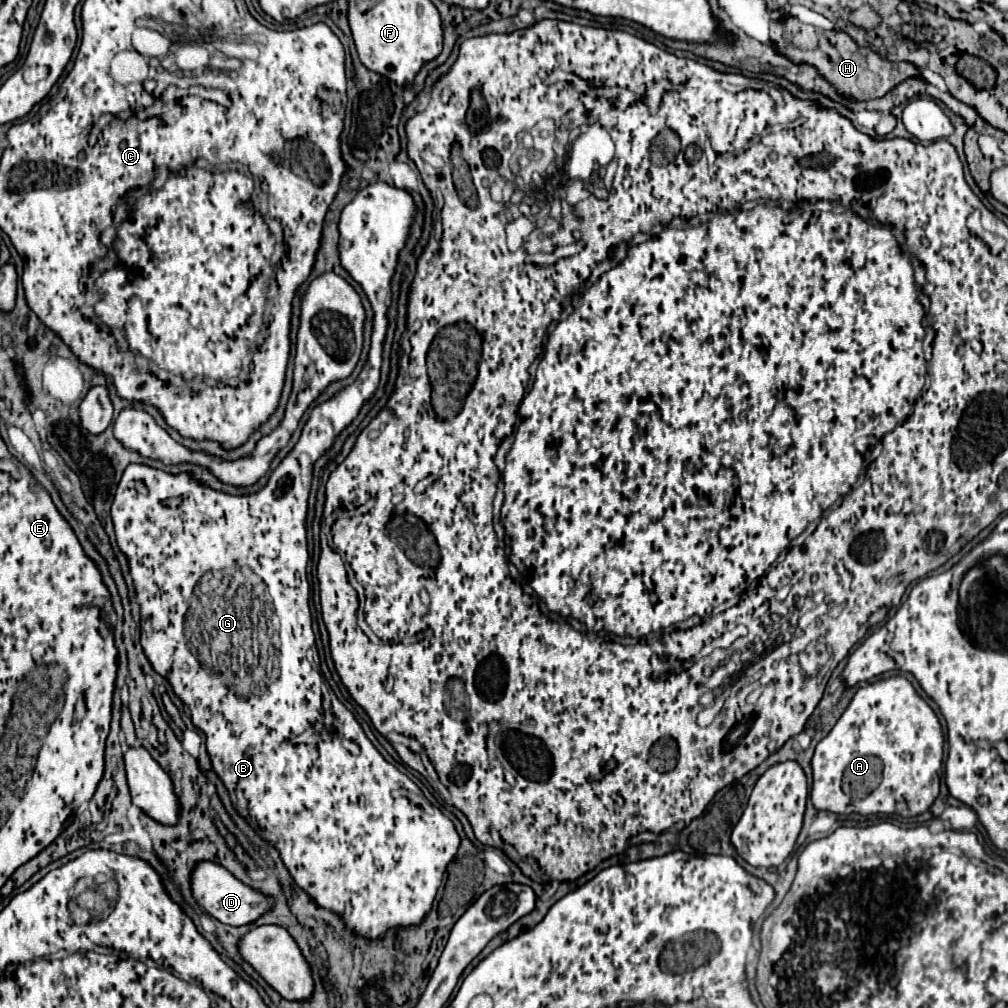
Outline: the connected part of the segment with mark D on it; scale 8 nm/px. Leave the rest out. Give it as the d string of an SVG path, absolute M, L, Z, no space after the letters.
M200 863L194 869L192 893L210 917L218 919L224 925L232 925L232 927L250 925L254 921L258 921L262 915L266 915L268 911L272 911L272 907L274 907L274 899L270 895L264 895L264 893L244 885L232 873L228 873L224 867L216 865L216 863Z

